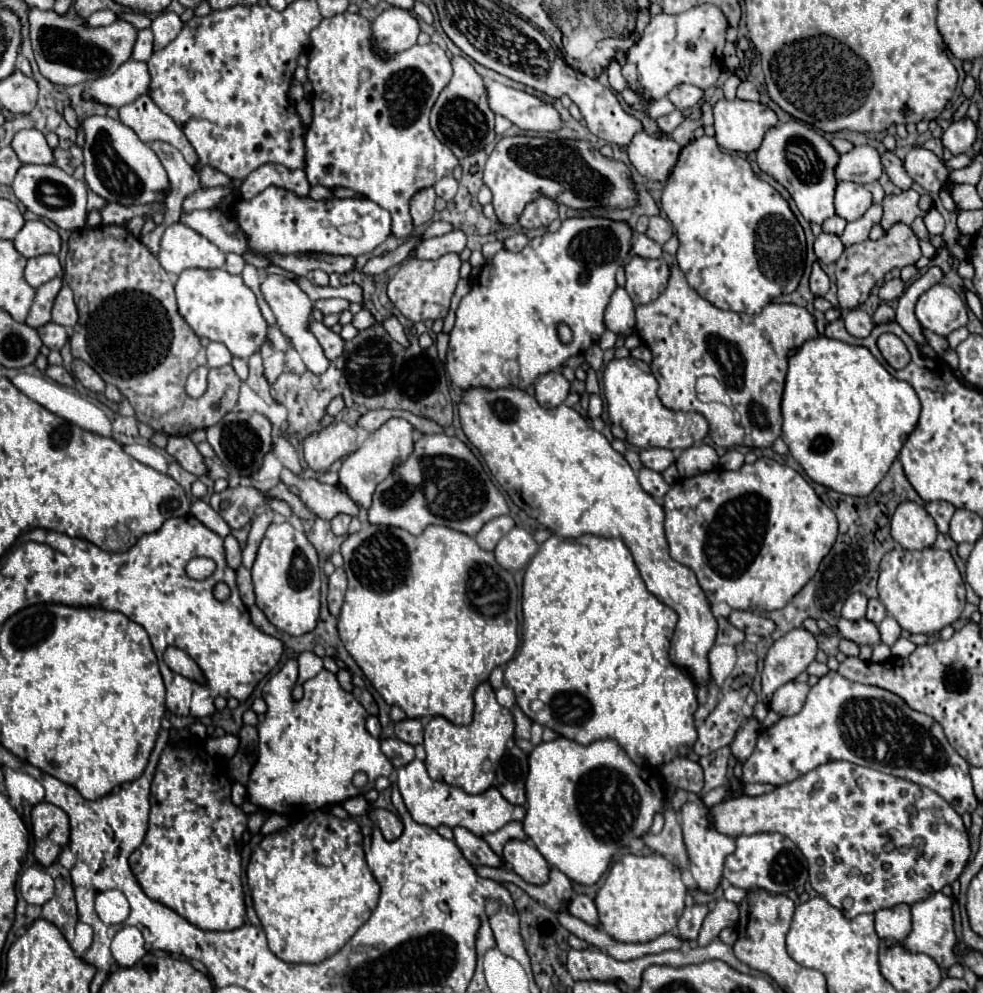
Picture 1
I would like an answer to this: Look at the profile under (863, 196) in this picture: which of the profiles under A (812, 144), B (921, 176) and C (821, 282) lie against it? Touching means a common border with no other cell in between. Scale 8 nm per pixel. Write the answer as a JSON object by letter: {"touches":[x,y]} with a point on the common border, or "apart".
{"A":{"touches":[833,198]},"B":"apart","C":"apart"}

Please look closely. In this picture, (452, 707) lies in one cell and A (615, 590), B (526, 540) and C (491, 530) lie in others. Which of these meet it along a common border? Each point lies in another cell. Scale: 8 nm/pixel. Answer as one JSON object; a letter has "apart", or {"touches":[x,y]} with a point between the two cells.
{"A":{"touches":[518,627]},"B":{"touches":[501,565]},"C":{"touches":[482,548]}}

